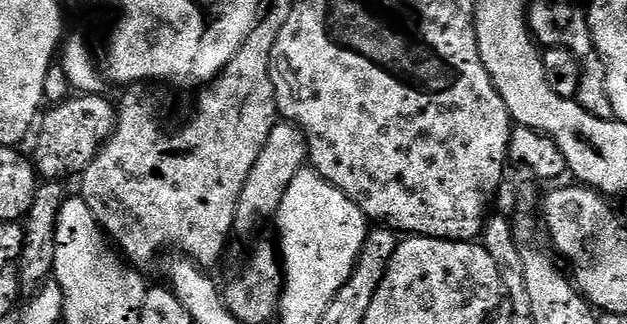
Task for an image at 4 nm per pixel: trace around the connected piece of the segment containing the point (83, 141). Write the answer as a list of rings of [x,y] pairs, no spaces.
[[[78,94],[55,103],[51,112],[41,117],[32,163],[43,181],[58,182],[63,179],[61,176],[80,174],[94,161],[118,122],[115,105],[110,105],[104,97],[102,94]]]

